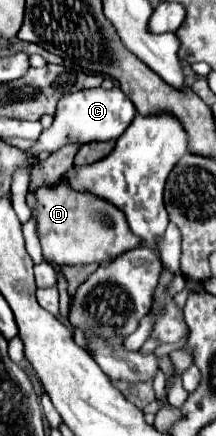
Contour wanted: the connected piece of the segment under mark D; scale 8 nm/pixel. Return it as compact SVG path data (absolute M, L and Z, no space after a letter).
M59 178L55 184L45 184L35 190L37 206L33 218L37 220L37 234L43 248L43 258L55 264L93 264L117 258L119 254L137 248L141 242L131 232L125 214L109 200L89 192L77 192L67 184L67 178Z

